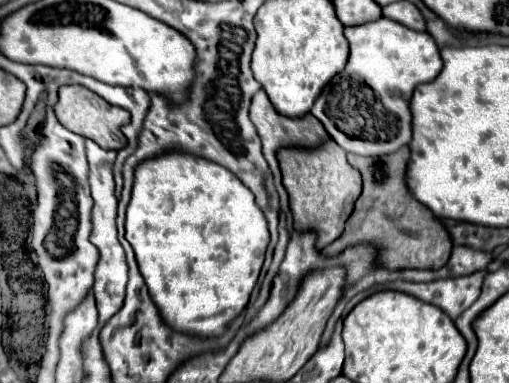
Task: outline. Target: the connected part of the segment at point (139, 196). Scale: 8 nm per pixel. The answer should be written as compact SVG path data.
M166 151L142 161L134 171L132 199L126 211L126 239L136 253L140 273L162 319L176 331L212 337L222 335L226 325L248 305L270 235L264 213L256 205L252 191L244 187L232 171L204 157Z

